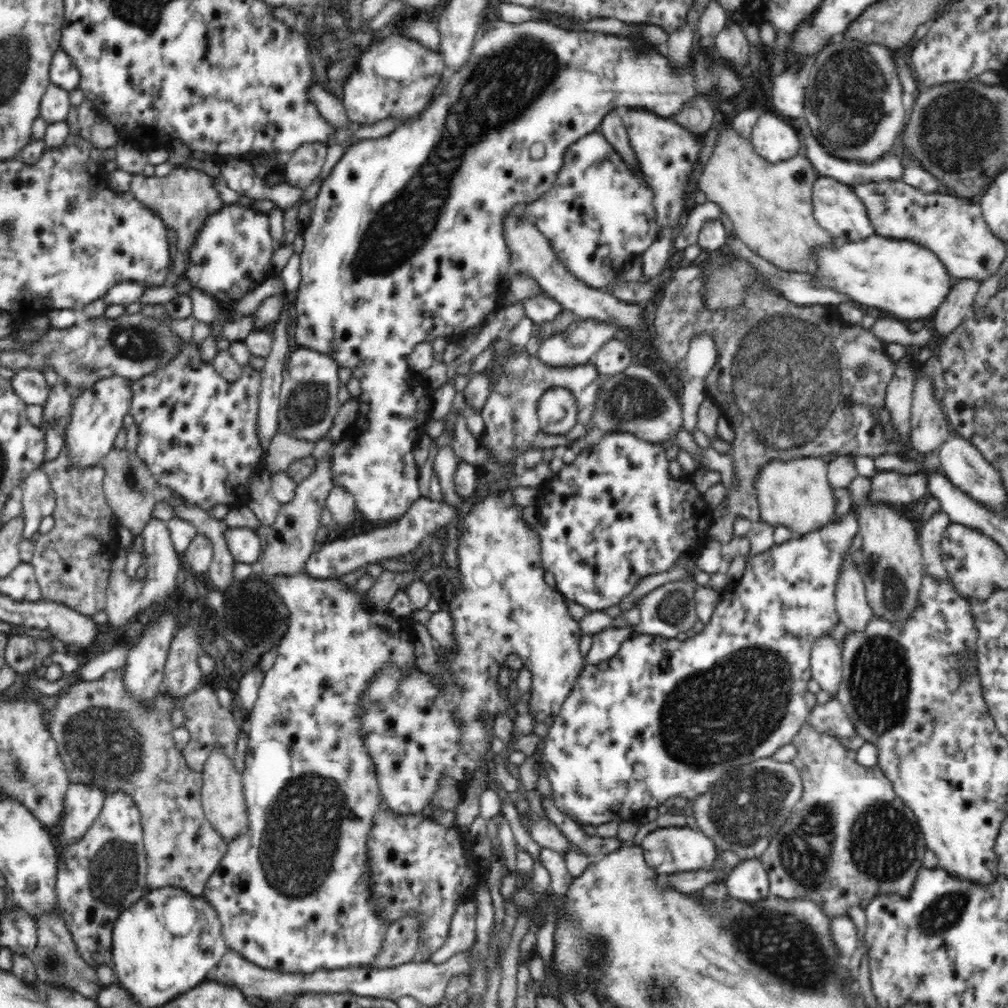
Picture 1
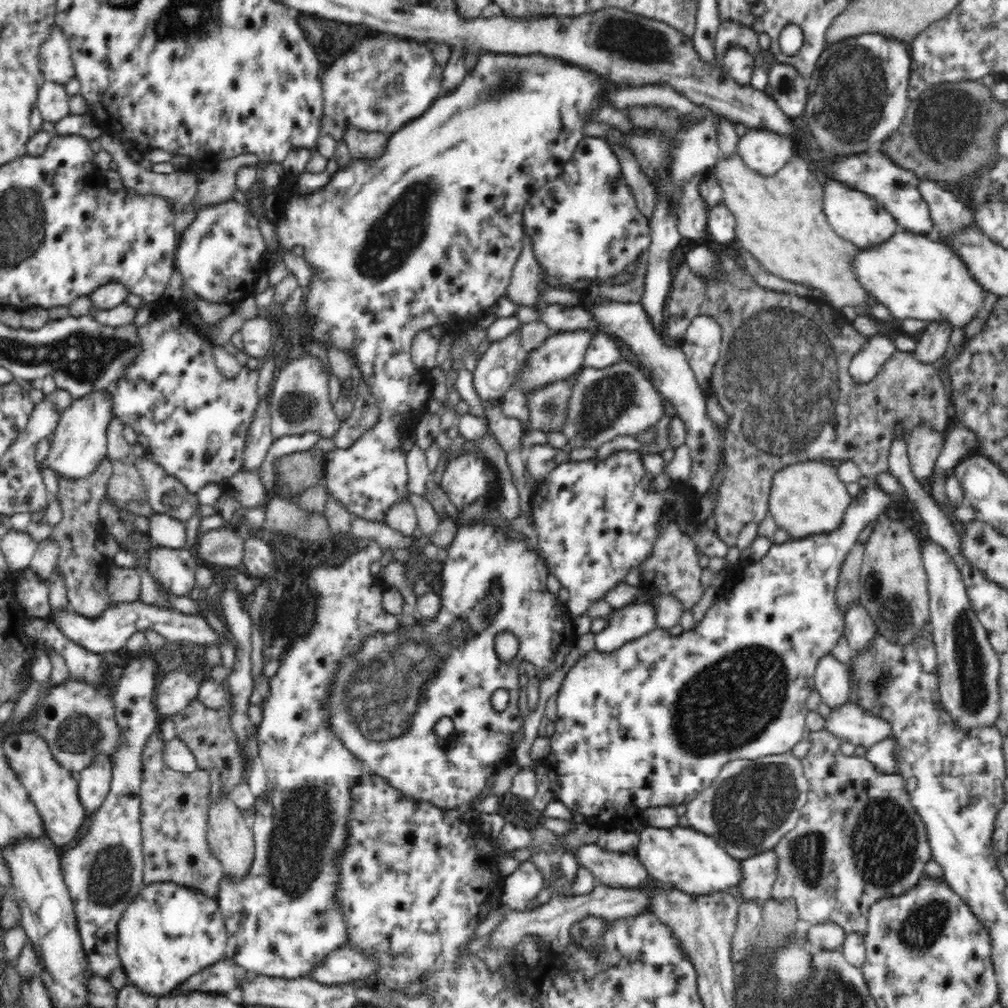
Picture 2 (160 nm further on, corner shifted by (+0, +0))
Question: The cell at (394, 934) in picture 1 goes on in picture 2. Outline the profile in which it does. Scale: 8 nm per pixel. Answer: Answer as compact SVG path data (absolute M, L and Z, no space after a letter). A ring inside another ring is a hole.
M340 946L332 950L311 971L306 978L314 979L324 984L353 983L354 980L365 980L373 977L376 961L368 957L368 953L360 953L352 946Z

